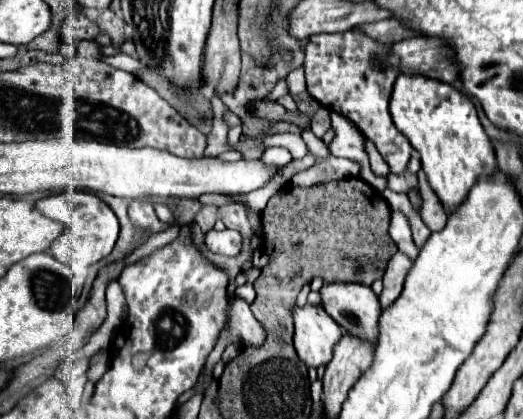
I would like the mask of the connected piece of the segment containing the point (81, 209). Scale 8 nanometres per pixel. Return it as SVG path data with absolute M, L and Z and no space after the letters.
M68 190L64 194L40 198L36 202L36 208L44 216L58 220L64 226L62 234L50 244L50 254L56 260L60 260L62 264L66 264L66 266L90 266L90 264L100 262L102 258L106 258L112 252L120 226L118 226L116 214L102 198L98 198L94 194L80 192L80 190Z

